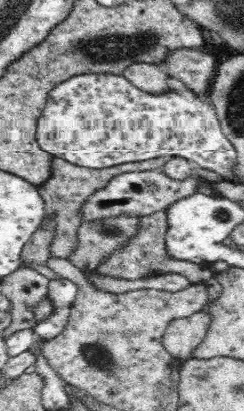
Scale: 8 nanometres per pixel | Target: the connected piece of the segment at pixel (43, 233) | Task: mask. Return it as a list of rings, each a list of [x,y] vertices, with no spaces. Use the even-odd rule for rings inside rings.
[[[54,213],[45,214],[38,231],[25,243],[23,251],[21,251],[21,268],[35,269],[50,280],[57,277],[54,271],[44,265],[51,258],[49,248],[55,237],[55,227],[57,226],[55,226]],[[51,216],[53,219],[50,219]]]

